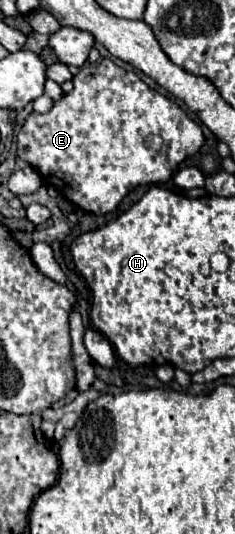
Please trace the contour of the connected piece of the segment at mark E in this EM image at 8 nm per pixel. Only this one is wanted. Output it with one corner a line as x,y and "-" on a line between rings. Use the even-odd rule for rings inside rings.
109,58
95,64
85,64
73,76
73,90
45,114
31,112
17,134
17,156
33,166
49,184
53,184
67,200
93,214
113,212
119,202
141,184
167,182
173,170
189,156
193,156
205,138
199,128
173,100
149,88
135,72
127,72
-
159,134
163,138
161,150
145,146
145,138

